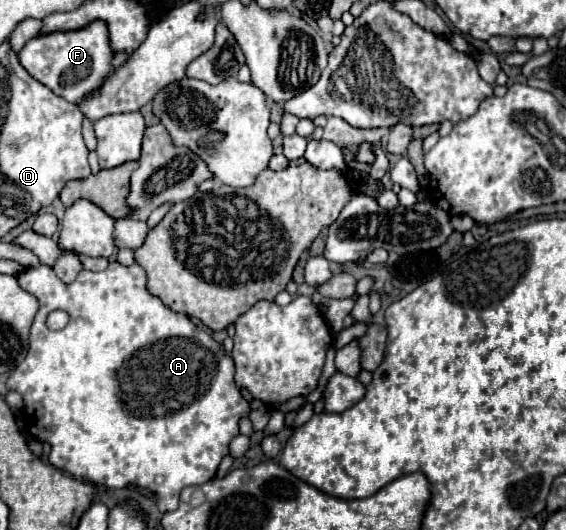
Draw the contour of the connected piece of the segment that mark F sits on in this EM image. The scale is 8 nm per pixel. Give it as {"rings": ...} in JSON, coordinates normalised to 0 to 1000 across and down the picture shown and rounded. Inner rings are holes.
{"rings":[[[171,36],[133,58],[97,58],[58,70],[58,77],[48,77],[37,92],[34,115],[65,153],[83,160],[97,179],[125,194],[143,194],[186,157],[186,145],[193,145],[193,138],[200,138],[200,104],[203,96],[193,77],[193,55],[186,40]]]}

